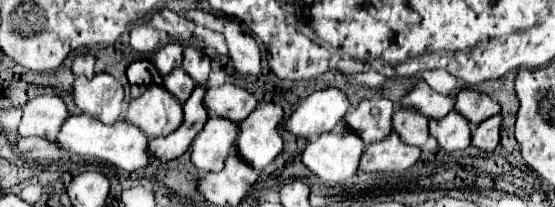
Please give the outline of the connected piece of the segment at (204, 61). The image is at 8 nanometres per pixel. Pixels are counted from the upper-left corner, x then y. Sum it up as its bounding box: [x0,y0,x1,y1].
[183,47,211,85]

